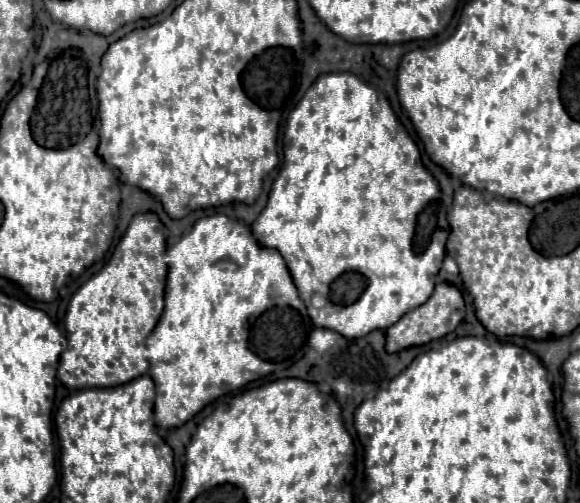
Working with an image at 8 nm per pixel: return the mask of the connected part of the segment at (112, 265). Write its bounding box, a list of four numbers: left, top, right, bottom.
[57,213,164,389]

